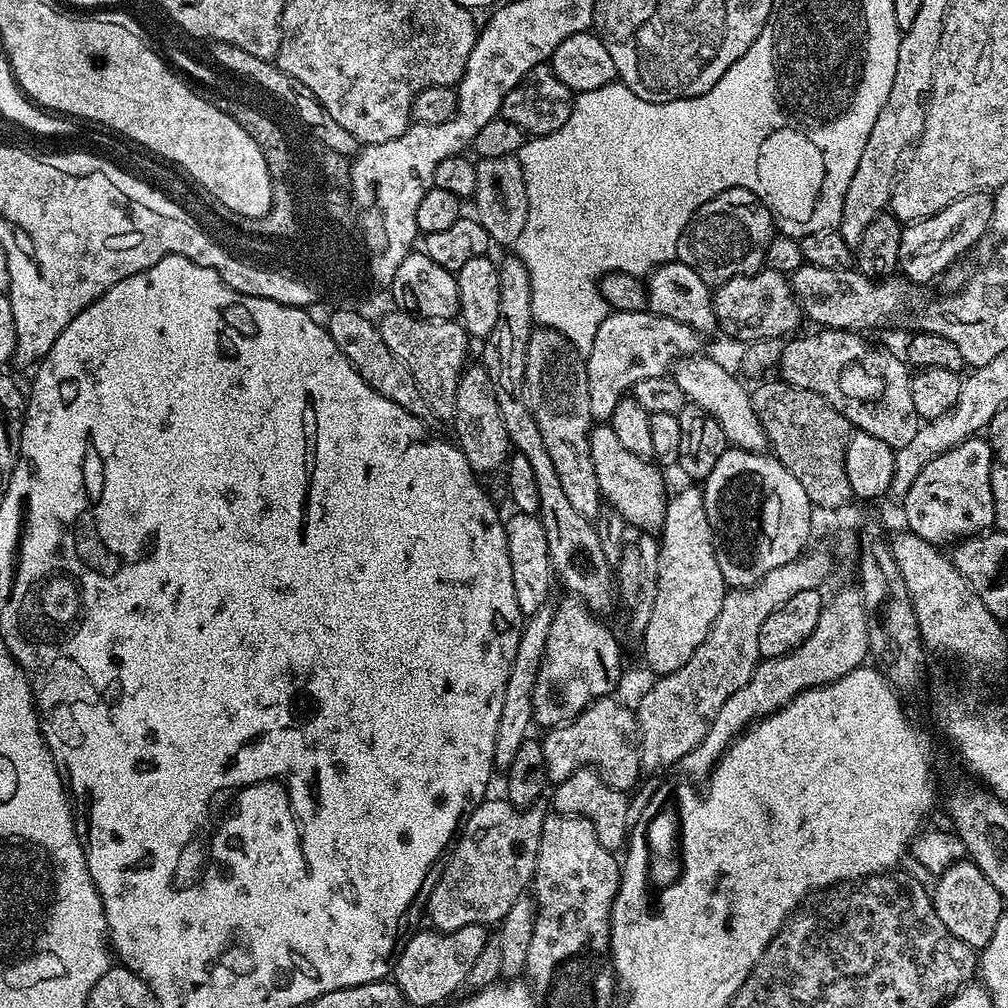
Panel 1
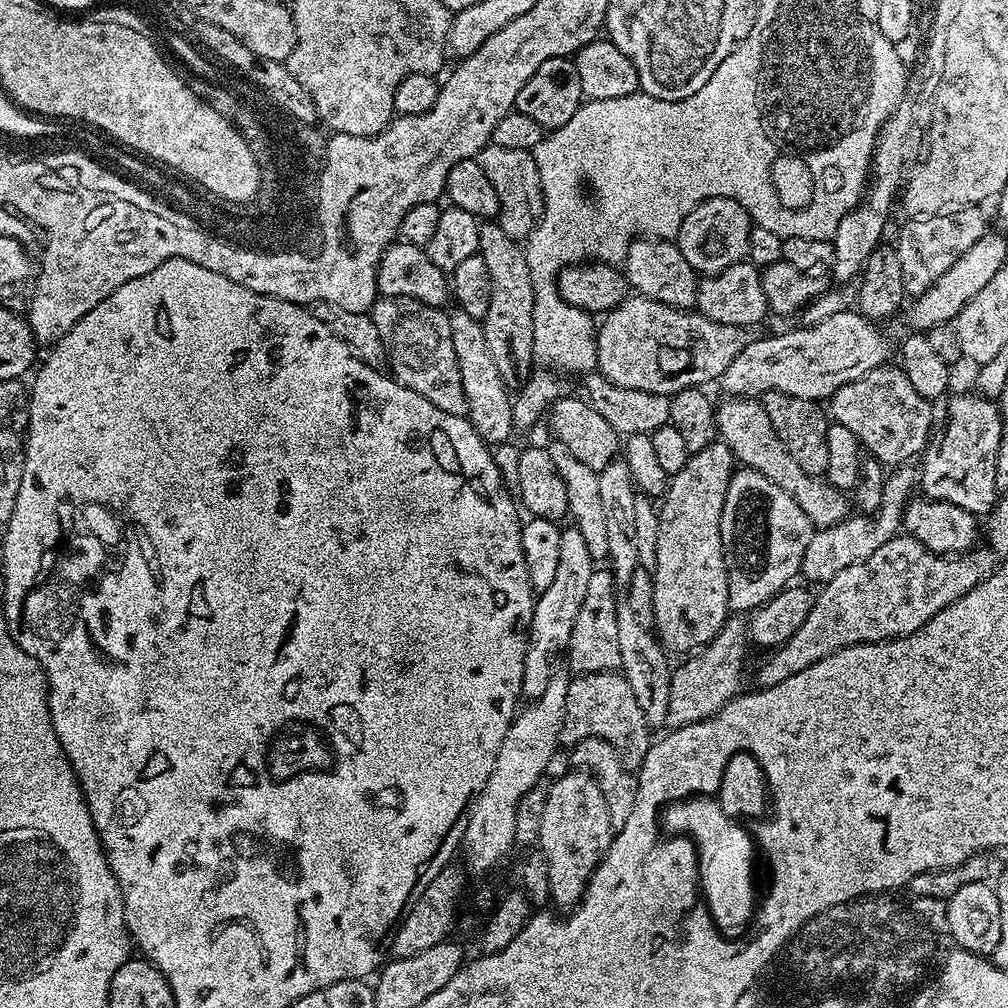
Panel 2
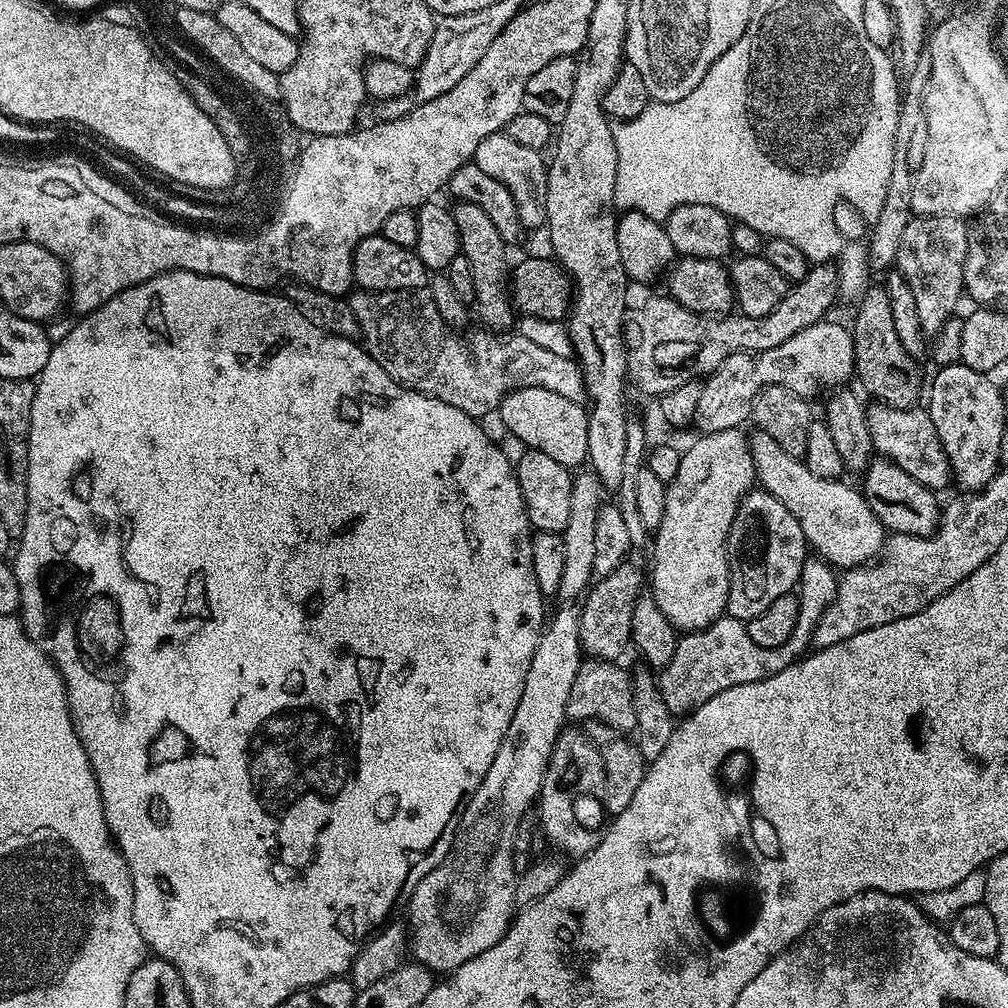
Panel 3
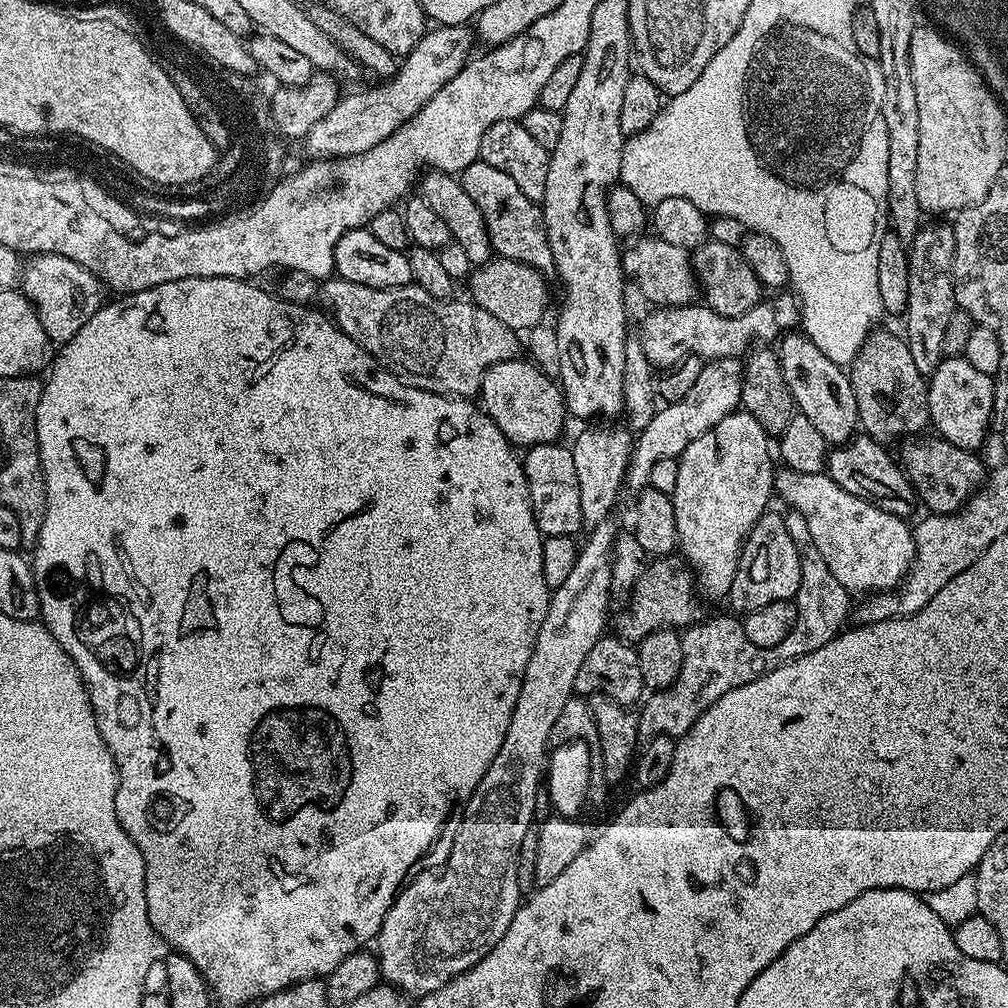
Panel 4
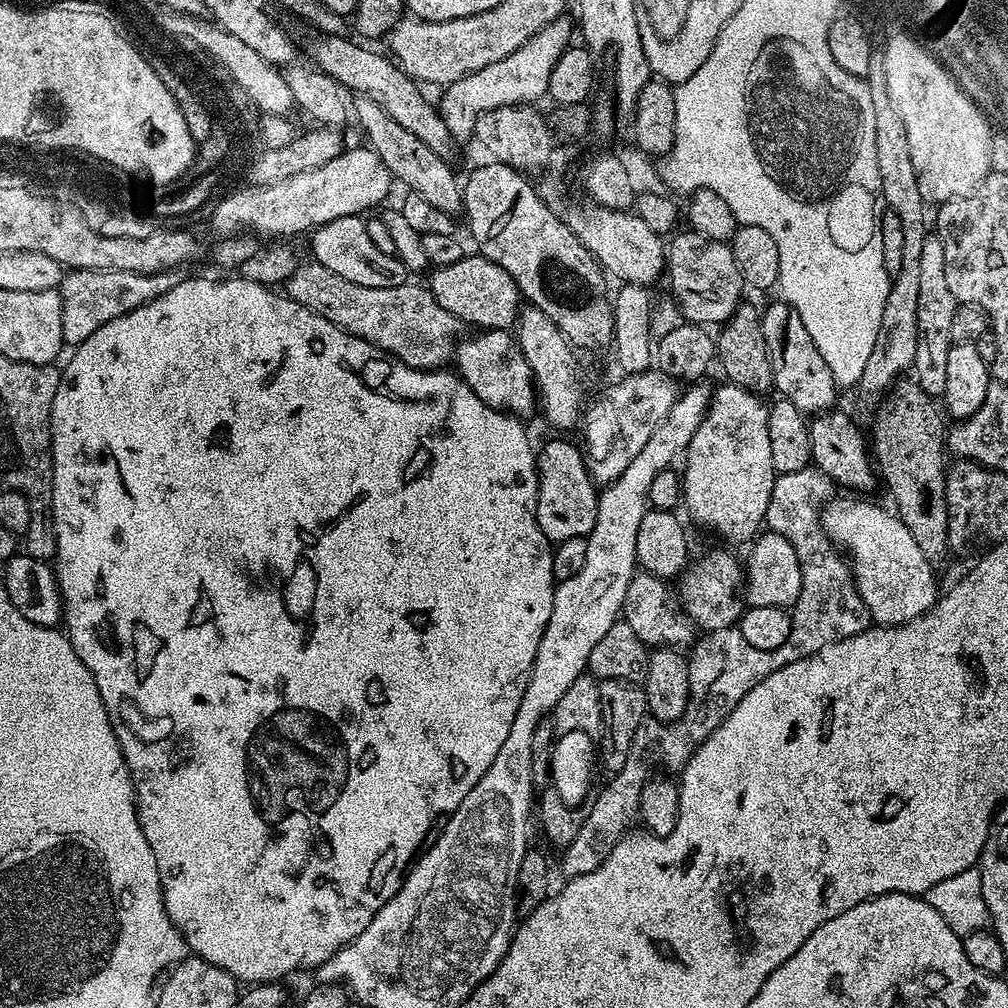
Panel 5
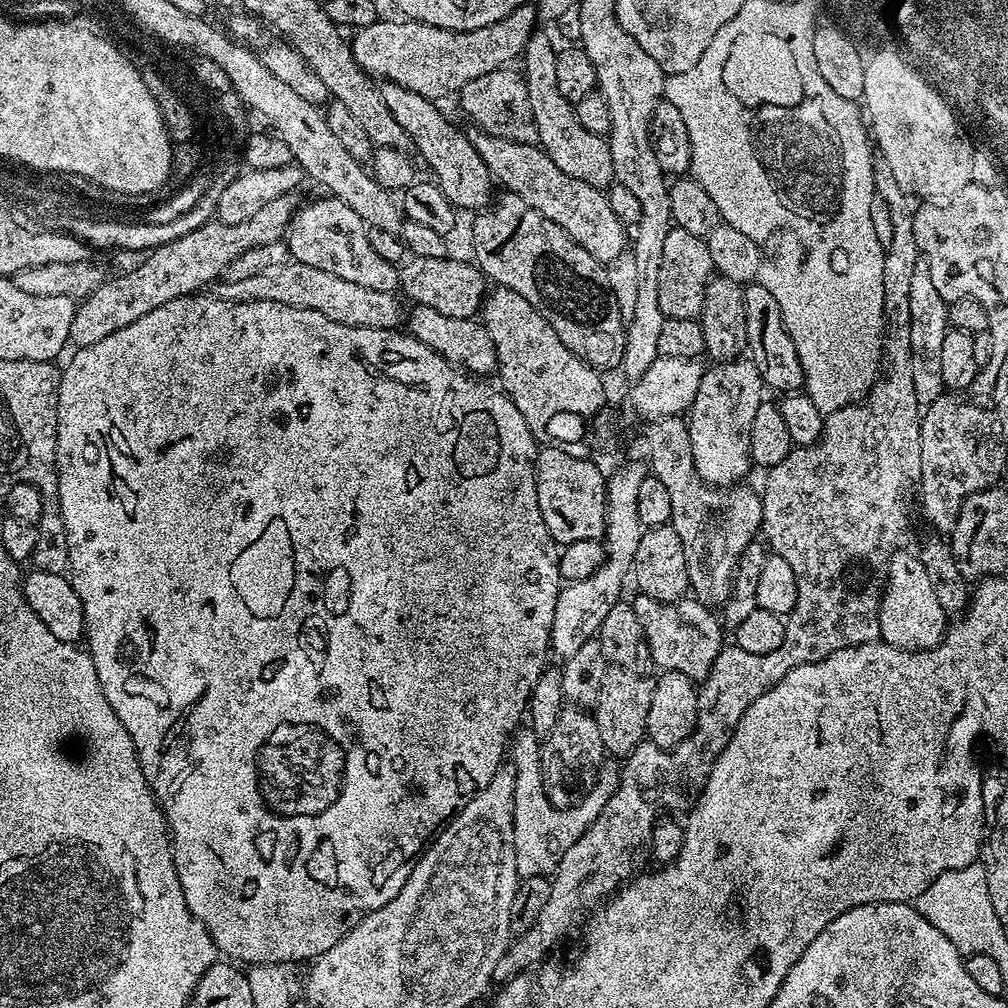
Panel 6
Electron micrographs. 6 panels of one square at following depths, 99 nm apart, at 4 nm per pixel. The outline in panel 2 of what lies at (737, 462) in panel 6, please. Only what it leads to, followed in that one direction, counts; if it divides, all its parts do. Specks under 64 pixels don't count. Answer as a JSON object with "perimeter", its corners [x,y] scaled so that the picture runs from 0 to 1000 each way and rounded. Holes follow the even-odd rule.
{"perimeter":[[[707,438],[692,448],[684,451],[681,462],[673,466],[664,475],[663,483],[657,493],[657,499],[653,504],[653,538],[652,538],[652,560],[646,566],[649,577],[649,630],[664,648],[679,647],[686,648],[688,645],[694,645],[718,624],[718,619],[724,614],[724,604],[722,601],[722,570],[720,569],[720,558],[718,557],[718,547],[716,546],[716,530],[714,529],[714,515],[716,514],[716,502],[720,492],[720,482],[724,478],[728,467],[728,453],[724,445],[719,440]]]}

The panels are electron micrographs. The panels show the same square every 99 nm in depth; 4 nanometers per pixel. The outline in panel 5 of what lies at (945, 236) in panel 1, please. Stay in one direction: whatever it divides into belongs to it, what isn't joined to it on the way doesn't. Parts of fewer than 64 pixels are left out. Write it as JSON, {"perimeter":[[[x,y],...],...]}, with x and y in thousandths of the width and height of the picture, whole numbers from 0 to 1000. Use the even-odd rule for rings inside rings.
{"perimeter":[[[925,232],[915,240],[915,254],[912,257],[912,287],[910,304],[910,351],[907,360],[908,376],[915,387],[924,395],[933,395],[937,391],[938,381],[938,351],[942,344],[942,318],[946,316],[949,300],[946,292],[942,292],[942,284],[938,284],[938,248],[935,248],[933,235]]]}

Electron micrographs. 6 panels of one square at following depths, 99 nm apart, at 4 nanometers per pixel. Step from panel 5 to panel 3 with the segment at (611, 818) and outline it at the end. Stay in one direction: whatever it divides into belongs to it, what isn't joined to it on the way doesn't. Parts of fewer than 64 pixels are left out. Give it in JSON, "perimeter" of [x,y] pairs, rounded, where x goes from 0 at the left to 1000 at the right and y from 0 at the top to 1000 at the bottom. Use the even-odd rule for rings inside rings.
{"perimeter":[[[799,555],[792,580],[792,621],[788,621],[788,629],[784,629],[784,633],[780,633],[776,641],[752,641],[752,637],[744,633],[741,618],[721,609],[713,611],[708,618],[696,625],[678,628],[672,634],[669,653],[665,653],[663,660],[653,667],[657,696],[661,696],[668,708],[682,708],[696,700],[696,696],[708,692],[708,688],[724,685],[724,681],[752,677],[780,665],[780,661],[790,658],[803,646],[808,621],[812,621],[812,613],[819,609],[819,601],[827,597],[830,578],[830,568],[820,556]]]}

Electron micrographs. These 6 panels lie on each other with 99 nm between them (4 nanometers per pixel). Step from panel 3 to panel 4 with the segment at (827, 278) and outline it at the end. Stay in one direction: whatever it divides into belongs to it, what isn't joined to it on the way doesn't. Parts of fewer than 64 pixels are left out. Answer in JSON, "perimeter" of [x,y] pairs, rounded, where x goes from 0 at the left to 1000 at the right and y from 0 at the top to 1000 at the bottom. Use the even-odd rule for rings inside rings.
{"perimeter":[[[778,288],[767,294],[770,294],[767,298],[755,297],[735,313],[717,313],[699,302],[651,306],[640,317],[633,334],[644,359],[655,367],[671,364],[685,353],[698,357],[718,356],[721,353],[734,355],[747,342],[765,342],[795,320],[794,299],[785,289]]]}

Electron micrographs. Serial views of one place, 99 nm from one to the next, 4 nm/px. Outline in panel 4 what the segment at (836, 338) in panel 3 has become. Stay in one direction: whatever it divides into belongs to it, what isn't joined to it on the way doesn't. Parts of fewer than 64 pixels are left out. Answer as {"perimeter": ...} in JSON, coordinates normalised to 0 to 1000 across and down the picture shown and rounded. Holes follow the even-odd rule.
{"perimeter":[[[727,353],[718,356],[703,356],[698,362],[696,371],[688,379],[688,384],[673,399],[659,401],[648,411],[645,421],[630,434],[627,443],[627,455],[623,460],[621,473],[622,483],[628,486],[643,483],[645,465],[653,454],[673,454],[681,446],[688,435],[700,431],[718,414],[733,406],[735,395],[735,379],[737,377],[737,360]]]}

